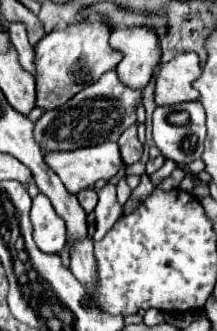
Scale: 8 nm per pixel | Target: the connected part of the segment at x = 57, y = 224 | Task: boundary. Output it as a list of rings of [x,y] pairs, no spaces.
[[[38,194],[32,200],[30,220],[34,224],[34,242],[42,252],[60,254],[66,244],[64,220],[54,212],[52,204],[44,194]]]

